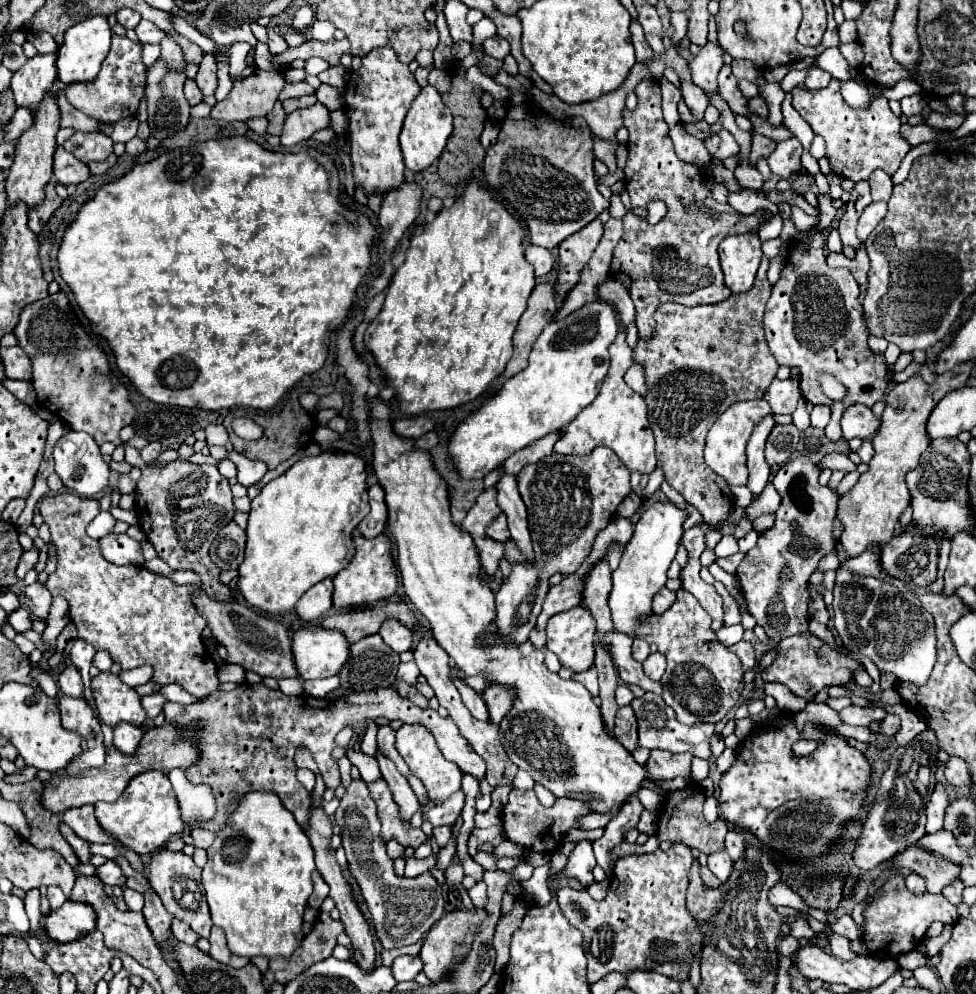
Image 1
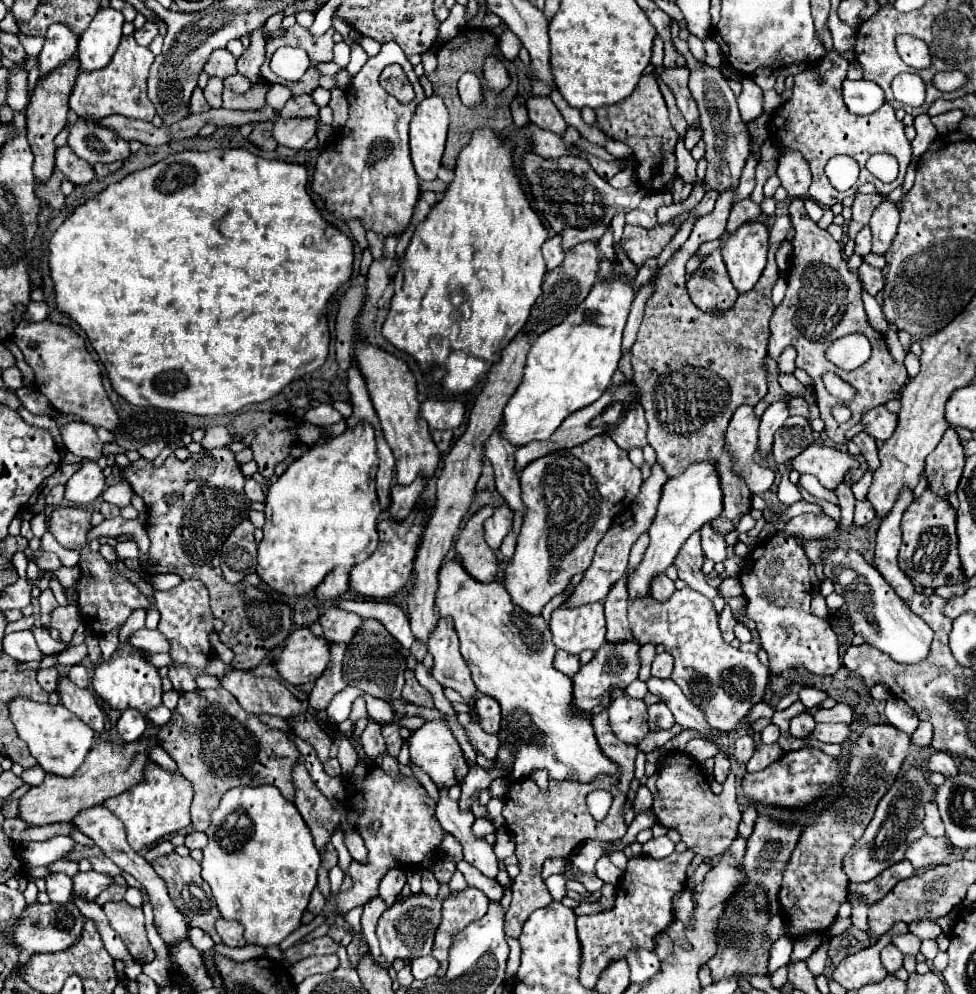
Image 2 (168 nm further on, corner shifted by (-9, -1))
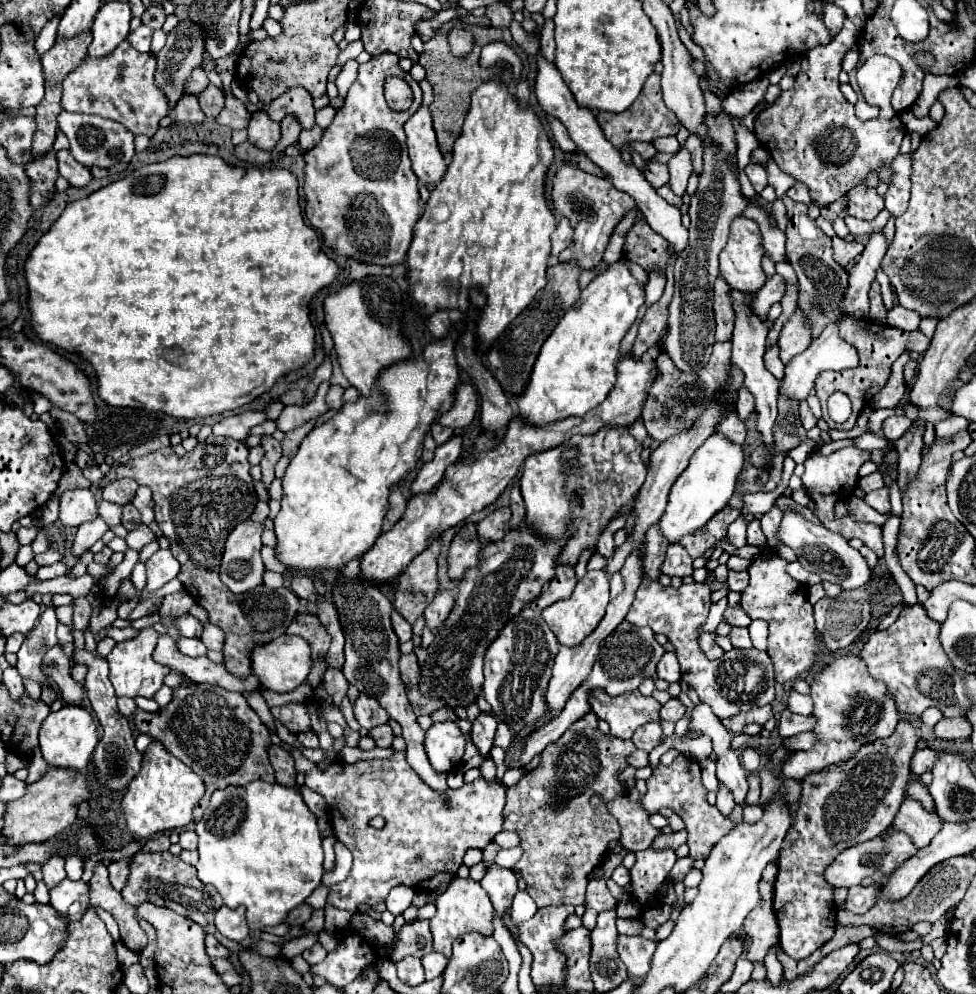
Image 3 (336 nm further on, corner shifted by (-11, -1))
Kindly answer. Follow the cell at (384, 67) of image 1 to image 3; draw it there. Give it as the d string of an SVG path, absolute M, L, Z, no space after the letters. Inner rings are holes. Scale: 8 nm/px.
M390 53L372 57L358 67L358 77L322 139L304 153L304 211L310 225L322 233L324 245L338 255L380 267L406 261L412 229L420 219L420 195L406 153L404 123L420 103L422 91L410 73L398 67L398 57L390 57ZM388 75L396 75L410 85L414 99L408 111L398 113L386 105L384 77Z

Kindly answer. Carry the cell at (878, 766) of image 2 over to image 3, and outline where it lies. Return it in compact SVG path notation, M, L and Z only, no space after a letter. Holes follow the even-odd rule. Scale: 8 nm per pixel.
M900 719L896 731L874 745L864 745L850 761L842 765L832 765L822 773L814 773L802 783L802 797L796 809L794 825L784 837L778 855L778 875L774 883L774 913L780 927L780 947L786 955L794 959L804 959L822 947L836 927L836 907L832 899L832 885L826 885L822 871L830 861L834 861L844 849L870 841L890 829L894 813L898 813L902 801L906 799L906 785L910 777L910 757L918 749L918 735L908 719Z

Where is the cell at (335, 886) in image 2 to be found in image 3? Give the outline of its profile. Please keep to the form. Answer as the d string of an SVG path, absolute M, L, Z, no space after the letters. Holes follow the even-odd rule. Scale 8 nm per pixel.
M321 885L310 895L310 897L308 897L308 899L305 902L309 904L311 907L313 907L315 910L324 908L327 904L326 899L328 893L329 888Z

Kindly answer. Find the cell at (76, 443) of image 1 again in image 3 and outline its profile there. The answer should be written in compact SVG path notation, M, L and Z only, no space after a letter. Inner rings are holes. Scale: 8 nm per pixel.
M90 489L66 491L60 497L60 523L64 527L80 527L98 515L96 499Z

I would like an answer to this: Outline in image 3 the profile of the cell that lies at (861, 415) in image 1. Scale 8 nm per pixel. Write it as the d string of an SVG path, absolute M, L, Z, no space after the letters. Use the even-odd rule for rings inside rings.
M892 415L892 417L888 417L884 421L882 433L884 433L884 437L888 441L896 441L896 439L900 439L910 429L910 425L912 425L912 421L908 417L904 417L904 415Z

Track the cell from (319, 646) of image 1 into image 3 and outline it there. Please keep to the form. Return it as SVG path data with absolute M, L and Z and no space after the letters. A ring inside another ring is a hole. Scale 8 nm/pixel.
M280 635L276 641L270 641L266 645L258 645L250 653L252 661L252 673L258 677L264 689L276 691L276 693L290 693L298 685L306 681L306 675L310 673L312 661L310 661L310 647L302 637L290 637L290 635Z

